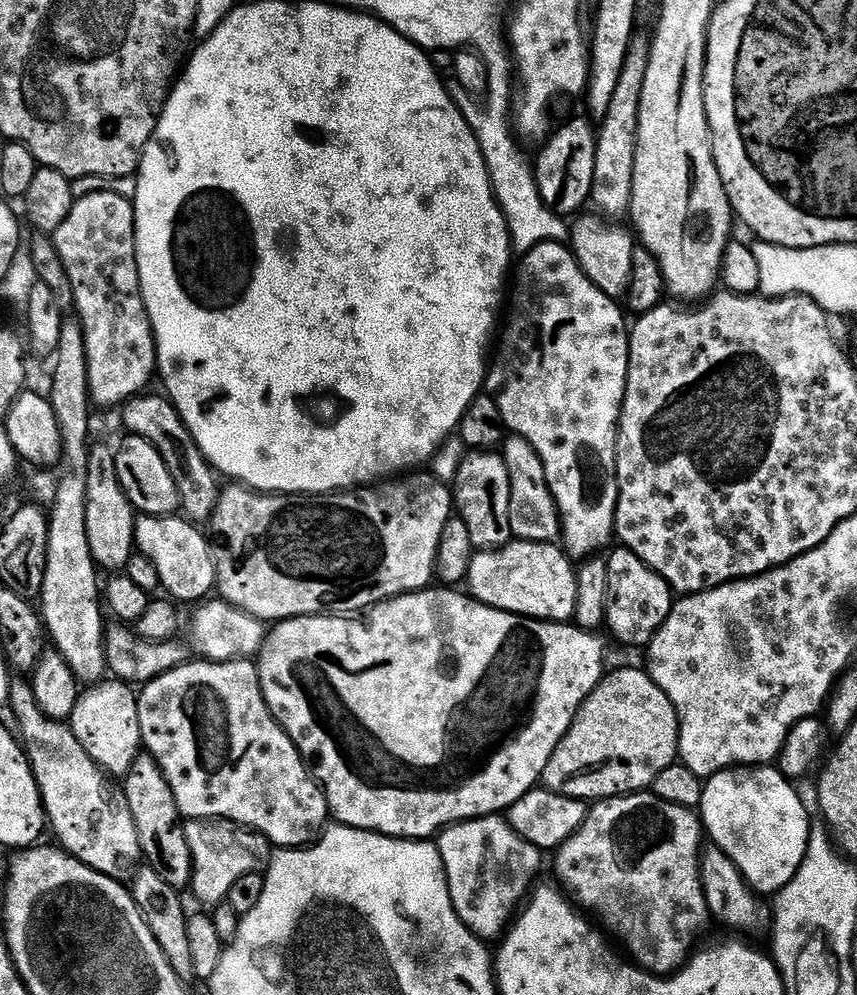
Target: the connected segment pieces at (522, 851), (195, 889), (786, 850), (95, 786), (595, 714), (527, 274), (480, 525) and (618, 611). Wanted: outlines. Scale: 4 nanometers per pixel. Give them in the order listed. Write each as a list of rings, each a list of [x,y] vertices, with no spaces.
[[[500,814],[448,825],[439,833],[438,847],[458,918],[481,940],[495,941],[529,895],[532,879],[540,868],[541,849],[523,840]]]
[[[188,820],[183,825],[183,830],[192,855],[190,892],[209,906],[225,903],[230,894],[230,886],[234,886],[238,878],[257,871],[256,859],[259,858],[260,852],[267,853],[270,848],[265,836],[232,820]]]
[[[753,766],[750,768],[727,768],[725,772],[719,772],[704,780],[704,789],[702,790],[702,802],[698,809],[698,815],[702,821],[703,831],[706,833],[713,845],[721,848],[728,856],[730,862],[734,862],[734,866],[744,876],[745,882],[753,892],[757,894],[775,894],[781,892],[790,882],[790,878],[794,878],[794,874],[798,874],[798,866],[802,866],[802,858],[806,858],[806,846],[808,845],[808,835],[812,833],[813,825],[808,824],[808,808],[804,805],[802,797],[796,793],[797,785],[793,781],[786,779],[780,773],[779,767],[776,766]]]
[[[27,683],[13,687],[10,707],[19,721],[18,734],[36,775],[47,823],[60,839],[63,851],[112,880],[127,881],[141,867],[142,853],[123,791],[108,788],[109,777],[82,750],[71,727],[45,715]]]
[[[643,667],[609,671],[600,685],[585,696],[570,730],[560,739],[554,754],[550,754],[550,762],[546,762],[542,777],[543,787],[559,796],[569,796],[585,802],[614,800],[621,796],[631,796],[633,792],[651,789],[654,778],[658,778],[666,766],[677,763],[678,737],[680,723],[670,698],[666,698],[666,694]]]
[[[551,240],[550,242],[542,242],[538,246],[534,246],[528,252],[523,253],[519,257],[518,267],[514,272],[514,280],[516,276],[516,289],[511,289],[510,292],[510,304],[512,300],[512,309],[508,312],[508,321],[503,321],[502,332],[504,328],[504,337],[500,340],[500,349],[495,349],[494,359],[491,361],[488,374],[486,377],[486,392],[487,395],[492,397],[494,403],[497,404],[497,409],[500,412],[500,418],[503,424],[503,427],[507,429],[509,433],[521,436],[526,442],[530,442],[530,446],[534,446],[534,450],[542,458],[542,466],[546,470],[546,482],[552,487],[552,497],[556,500],[556,507],[560,510],[560,526],[562,529],[562,547],[565,552],[568,553],[569,557],[573,561],[580,562],[585,558],[591,557],[593,554],[599,553],[600,548],[607,549],[609,545],[613,543],[611,540],[614,540],[614,533],[616,530],[616,503],[618,502],[618,482],[616,481],[616,430],[620,422],[620,407],[624,404],[624,391],[626,390],[626,382],[628,381],[628,338],[630,335],[630,324],[629,321],[624,321],[624,312],[625,309],[619,308],[617,301],[611,296],[607,296],[602,290],[598,290],[598,286],[594,286],[594,282],[590,282],[590,278],[582,269],[580,269],[580,263],[576,260],[576,255],[573,254],[571,247],[567,243],[561,242],[559,240]]]
[[[472,450],[465,455],[454,481],[454,512],[466,524],[473,549],[493,550],[509,544],[513,539],[510,530],[510,474],[503,455],[492,450]]]
[[[623,546],[613,547],[611,552],[612,556],[607,557],[610,574],[607,631],[612,631],[624,644],[647,646],[672,612],[673,590],[638,554]]]

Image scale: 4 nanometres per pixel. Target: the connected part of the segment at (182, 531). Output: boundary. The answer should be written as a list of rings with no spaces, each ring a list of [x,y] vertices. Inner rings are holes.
[[[180,514],[141,515],[135,521],[135,547],[139,555],[154,562],[154,566],[158,568],[161,589],[173,601],[200,602],[213,595],[216,586],[216,557],[213,547],[208,546],[207,540],[199,530],[201,529],[192,520]]]

